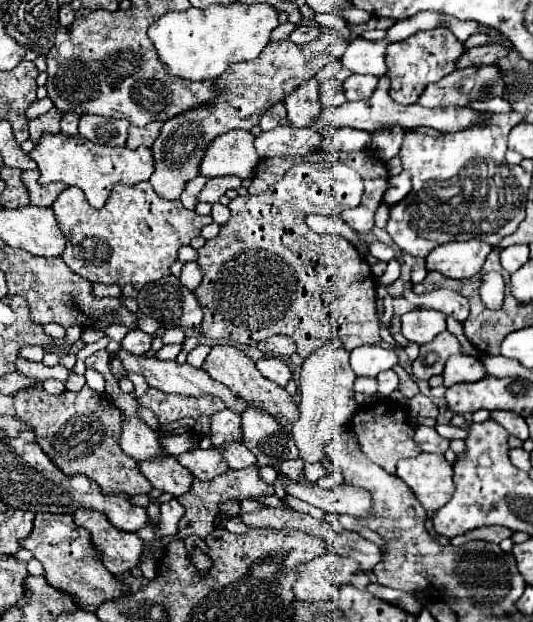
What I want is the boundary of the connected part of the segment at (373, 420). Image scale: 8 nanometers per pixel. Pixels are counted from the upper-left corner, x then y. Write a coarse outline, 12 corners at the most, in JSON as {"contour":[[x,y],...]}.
{"contour":[[372,408],[352,418],[368,460],[396,474],[418,456],[402,408]]}

